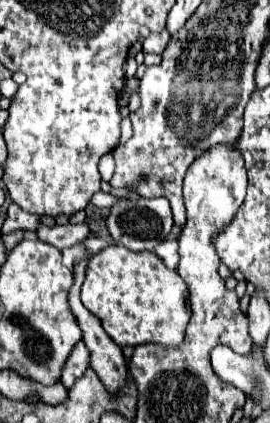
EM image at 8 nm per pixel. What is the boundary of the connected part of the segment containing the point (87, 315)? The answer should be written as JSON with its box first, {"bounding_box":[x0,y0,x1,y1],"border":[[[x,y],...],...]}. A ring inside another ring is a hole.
{"bounding_box":[68,261,128,395],"border":[[[82,261],[80,265],[74,267],[74,285],[72,285],[72,289],[70,289],[70,299],[68,299],[68,301],[70,301],[70,307],[72,307],[74,315],[76,315],[76,319],[78,319],[80,329],[82,329],[82,333],[84,333],[84,343],[86,343],[86,347],[90,349],[92,369],[96,371],[96,375],[100,377],[100,381],[104,383],[104,387],[106,387],[108,391],[112,391],[112,395],[116,395],[118,391],[122,391],[122,387],[124,387],[126,381],[128,381],[128,367],[126,367],[122,349],[106,335],[106,331],[104,331],[100,319],[98,319],[94,313],[90,313],[90,311],[82,305],[82,301],[80,301],[80,287],[82,287],[82,281],[84,281],[84,269],[86,269],[86,261]]]}

